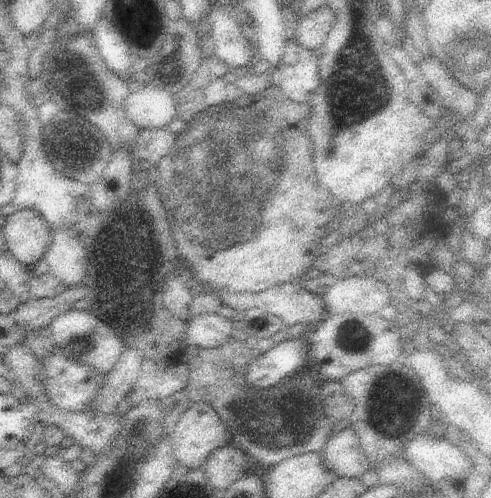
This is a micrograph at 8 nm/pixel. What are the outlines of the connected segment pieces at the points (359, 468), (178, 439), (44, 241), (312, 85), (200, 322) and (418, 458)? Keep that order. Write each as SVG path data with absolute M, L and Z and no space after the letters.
M348 426L334 436L329 436L324 448L320 451L320 456L326 462L326 466L340 477L359 479L364 472L374 466L362 454L360 440L352 426Z
M196 402L189 406L172 431L171 447L174 458L177 464L182 464L184 468L190 470L204 468L208 456L229 443L231 442L228 440L228 427L224 424L224 420L216 414L216 410L210 404L205 402Z
M22 209L7 215L2 232L6 248L31 269L44 260L52 244L52 225L34 209Z
M294 38L286 43L278 86L290 100L309 103L320 86L319 51L304 48Z
M217 313L196 314L189 322L188 341L200 349L218 348L232 336L233 325L231 318Z
M418 434L402 448L402 456L414 464L426 478L440 482L444 478L464 480L464 464L456 460L456 448L448 448L446 440L438 440L430 434Z

